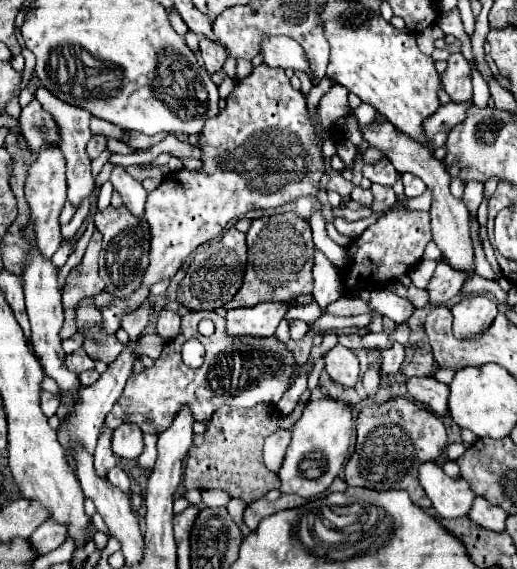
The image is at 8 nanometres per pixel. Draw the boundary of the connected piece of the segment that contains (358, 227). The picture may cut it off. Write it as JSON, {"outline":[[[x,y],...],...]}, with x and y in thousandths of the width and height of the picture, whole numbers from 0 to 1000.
{"outline":[[[721,373],[712,383],[687,390],[671,390],[662,383],[648,383],[644,395],[662,413],[687,420],[694,417],[706,402],[725,392],[739,378],[745,378],[745,373]]]}

